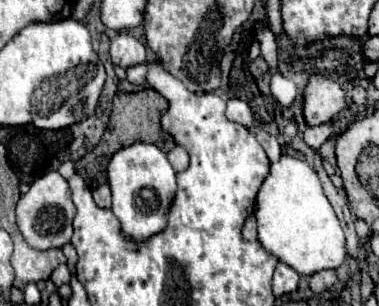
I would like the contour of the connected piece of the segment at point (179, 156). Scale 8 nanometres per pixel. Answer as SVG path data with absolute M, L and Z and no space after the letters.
M176 146L174 150L170 150L168 152L168 160L170 160L170 164L172 164L172 168L176 172L188 168L188 152L182 146Z

